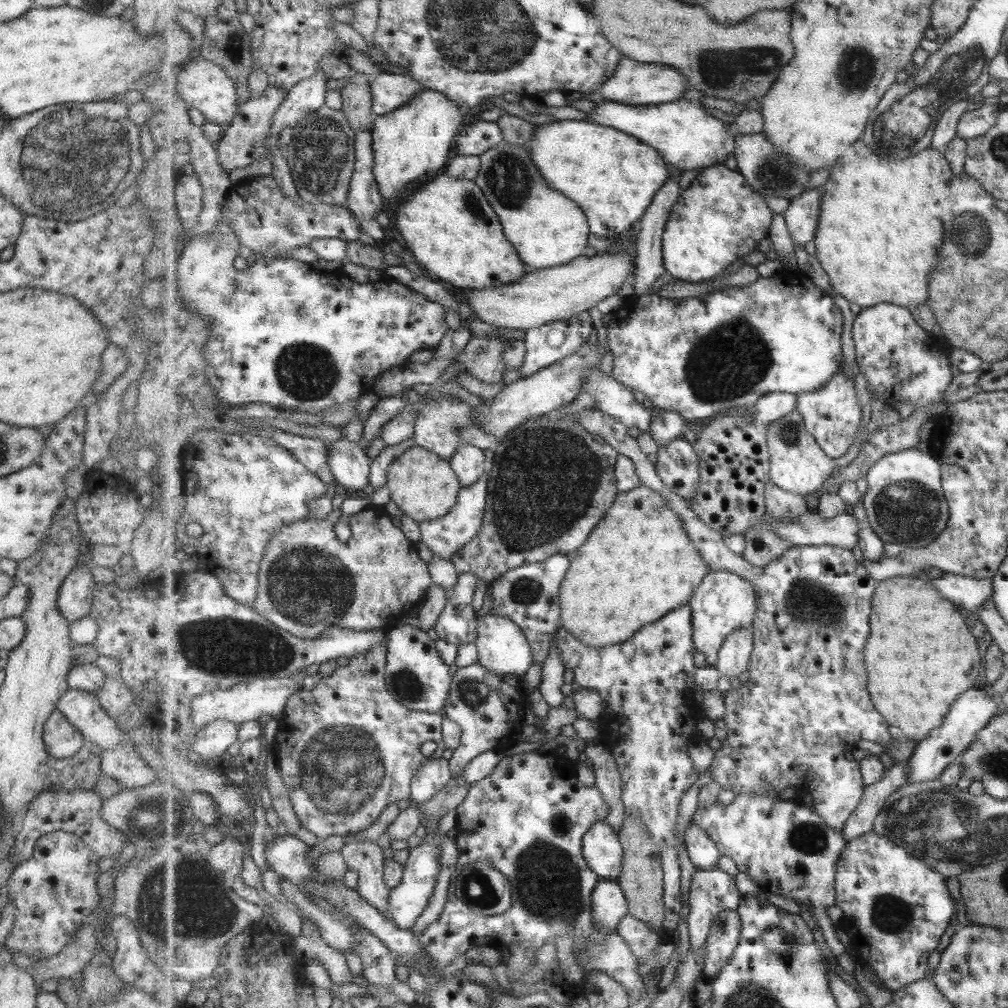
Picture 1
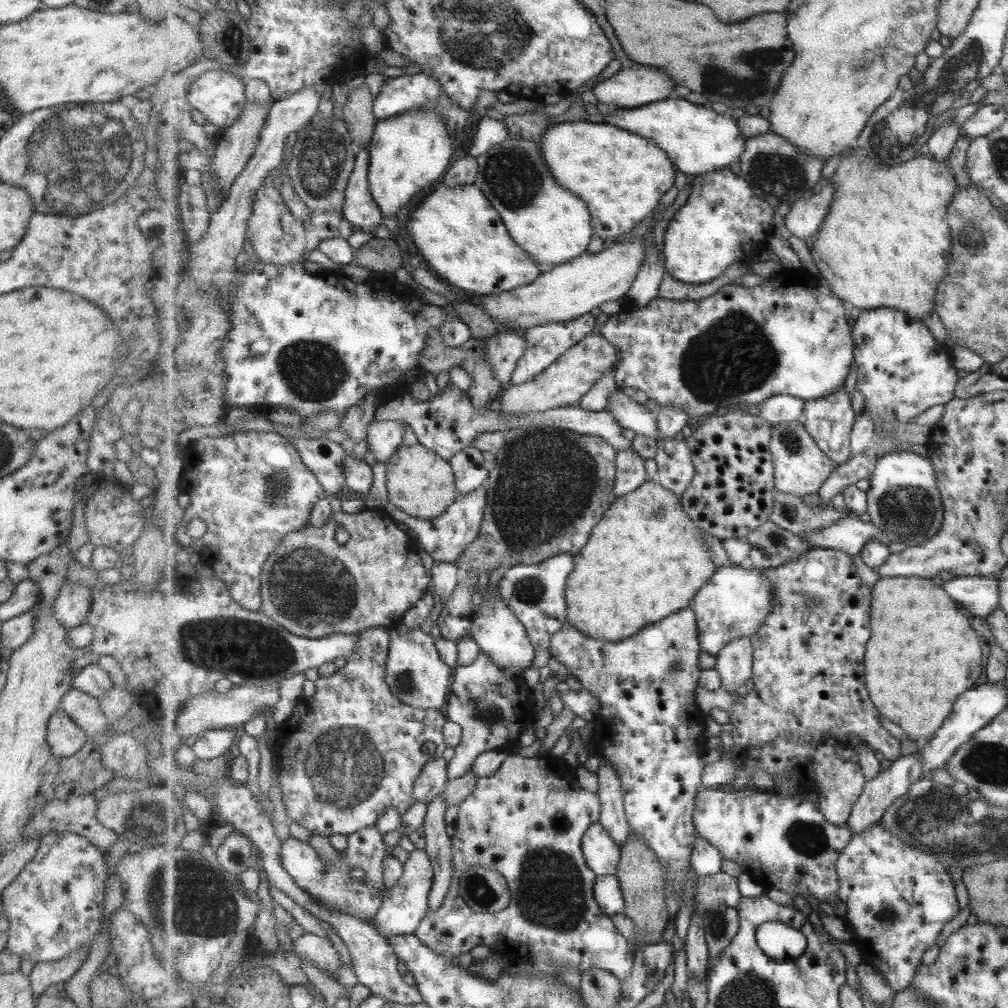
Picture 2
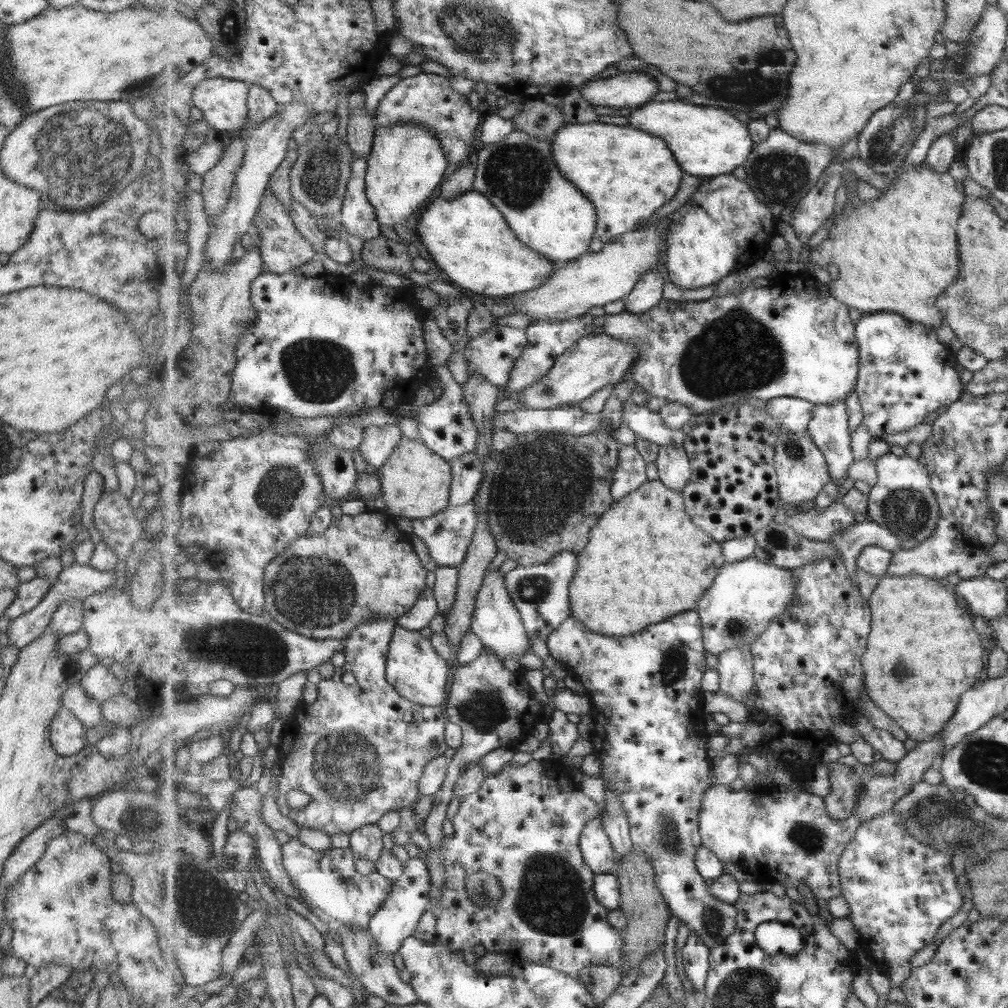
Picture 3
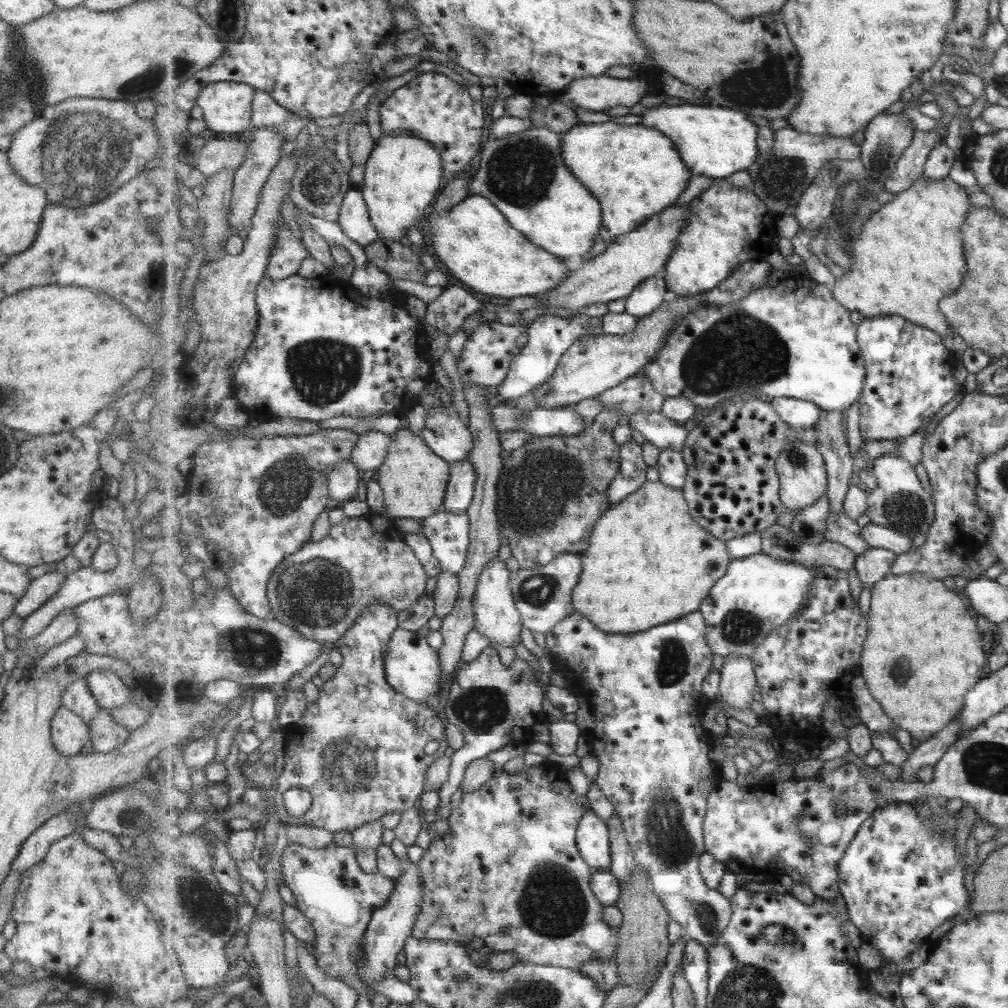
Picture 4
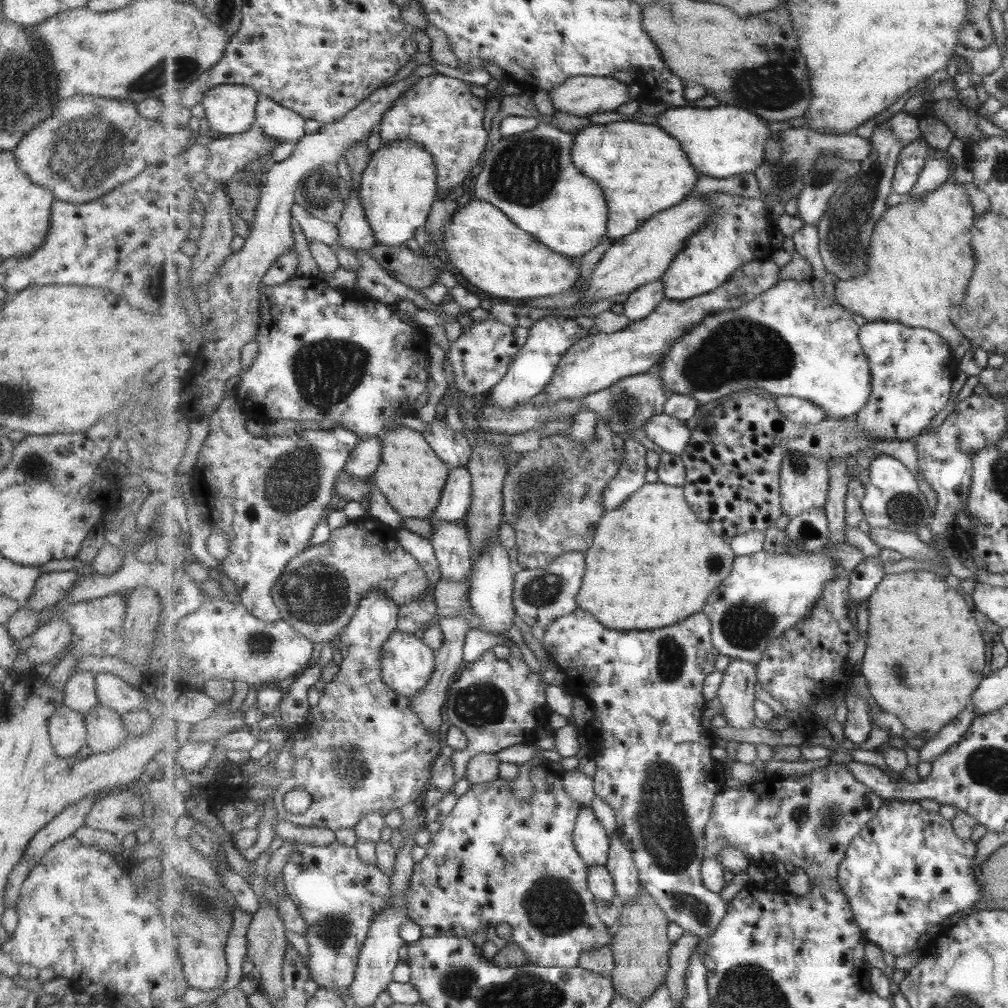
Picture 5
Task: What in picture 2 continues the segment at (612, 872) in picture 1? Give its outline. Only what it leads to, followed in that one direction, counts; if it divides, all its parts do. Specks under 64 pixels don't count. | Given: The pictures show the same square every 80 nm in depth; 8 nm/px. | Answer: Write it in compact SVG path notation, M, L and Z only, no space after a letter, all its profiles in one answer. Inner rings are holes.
M601 822L593 824L585 833L583 847L589 868L598 876L618 874L622 848Z

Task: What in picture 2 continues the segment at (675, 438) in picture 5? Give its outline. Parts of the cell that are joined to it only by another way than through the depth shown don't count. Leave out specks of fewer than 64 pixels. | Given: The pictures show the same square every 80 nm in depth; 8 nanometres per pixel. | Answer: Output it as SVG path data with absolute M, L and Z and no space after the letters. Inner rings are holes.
M622 388L609 393L607 410L616 416L625 429L634 431L636 435L663 440L657 417L653 416L649 408L627 396Z

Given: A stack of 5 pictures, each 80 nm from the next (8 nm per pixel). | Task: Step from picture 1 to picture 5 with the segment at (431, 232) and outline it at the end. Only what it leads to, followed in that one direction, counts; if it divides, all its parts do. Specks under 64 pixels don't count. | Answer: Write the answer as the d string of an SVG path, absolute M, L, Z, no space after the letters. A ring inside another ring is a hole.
M473 199L452 216L443 231L448 262L472 285L493 298L528 300L571 290L581 270L573 257L541 244L532 234L511 222L501 209L485 199Z

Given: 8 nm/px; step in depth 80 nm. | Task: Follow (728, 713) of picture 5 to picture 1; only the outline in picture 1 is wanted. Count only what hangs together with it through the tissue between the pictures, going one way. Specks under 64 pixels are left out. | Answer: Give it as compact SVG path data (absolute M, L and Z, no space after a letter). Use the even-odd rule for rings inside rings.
M741 627L729 634L717 654L717 670L728 678L748 672L754 651L754 638L754 627Z

